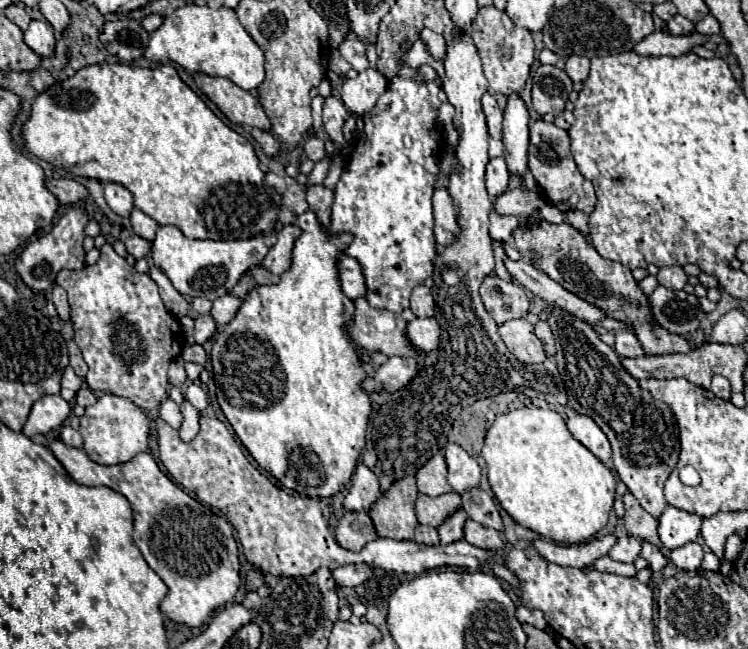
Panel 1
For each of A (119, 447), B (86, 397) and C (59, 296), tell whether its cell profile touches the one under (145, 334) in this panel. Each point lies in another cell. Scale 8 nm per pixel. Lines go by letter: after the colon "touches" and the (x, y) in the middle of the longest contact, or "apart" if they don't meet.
A: touches (124, 396)
B: touches (91, 388)
C: touches (67, 297)

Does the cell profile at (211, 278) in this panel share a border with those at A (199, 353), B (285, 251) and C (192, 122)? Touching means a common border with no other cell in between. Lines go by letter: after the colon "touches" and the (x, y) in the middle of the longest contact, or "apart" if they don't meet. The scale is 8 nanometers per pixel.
A: apart
B: touches (271, 245)
C: touches (217, 240)

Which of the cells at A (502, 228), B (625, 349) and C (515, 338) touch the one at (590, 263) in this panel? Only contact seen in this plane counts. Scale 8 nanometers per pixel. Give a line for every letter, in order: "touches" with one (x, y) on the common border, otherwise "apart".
A: touches (514, 230)
B: touches (638, 341)
C: apart

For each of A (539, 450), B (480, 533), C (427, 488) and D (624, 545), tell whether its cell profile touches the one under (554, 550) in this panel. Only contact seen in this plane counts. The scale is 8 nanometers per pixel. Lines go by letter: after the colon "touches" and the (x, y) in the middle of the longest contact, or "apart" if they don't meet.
A: touches (566, 544)
B: apart
C: apart
D: touches (611, 545)

